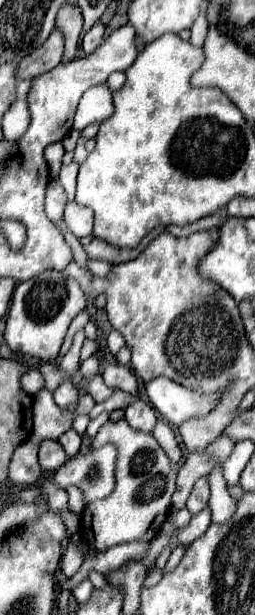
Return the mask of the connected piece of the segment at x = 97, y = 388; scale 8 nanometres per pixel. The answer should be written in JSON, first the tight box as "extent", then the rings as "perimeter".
{"extent":[86,375,112,403],"perimeter":[[[96,375],[96,377],[92,377],[90,381],[88,381],[88,385],[86,385],[86,391],[96,399],[96,403],[104,403],[110,395],[112,395],[112,389],[110,387],[106,387],[104,385],[104,381],[102,381],[102,375]]]}

